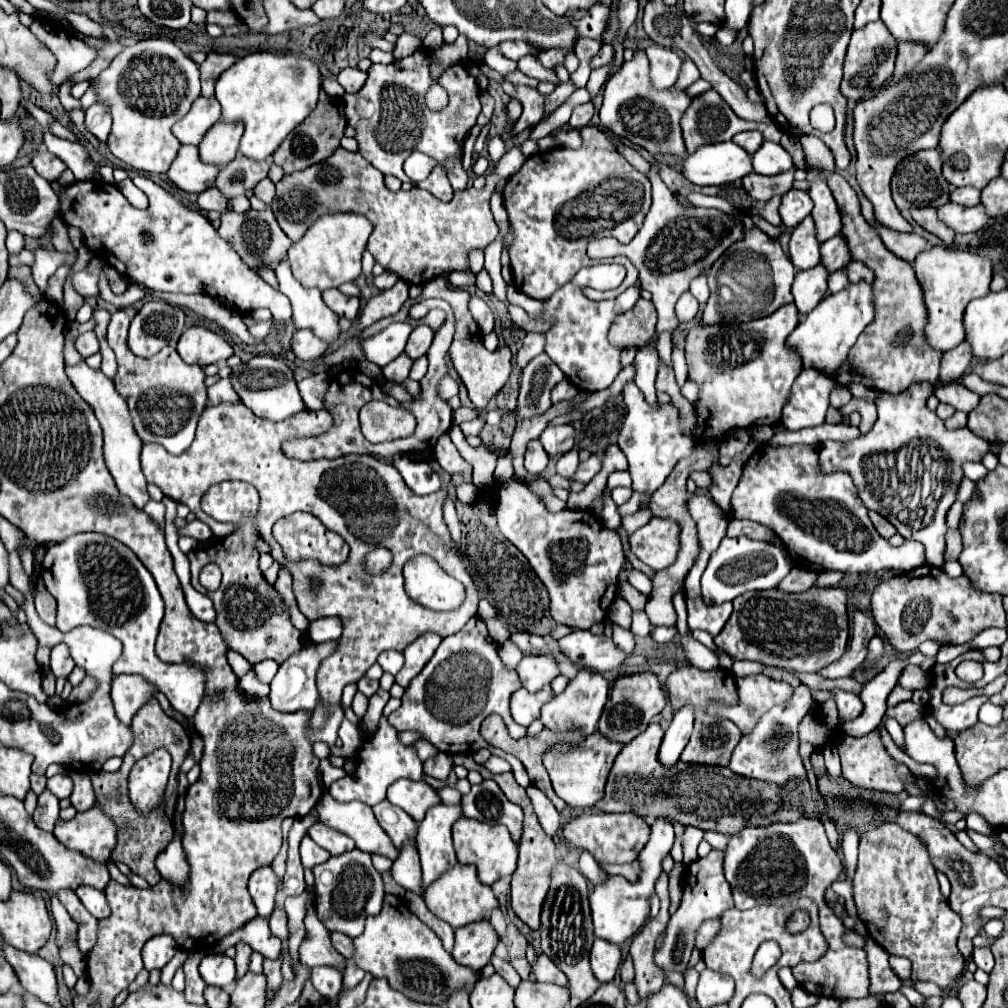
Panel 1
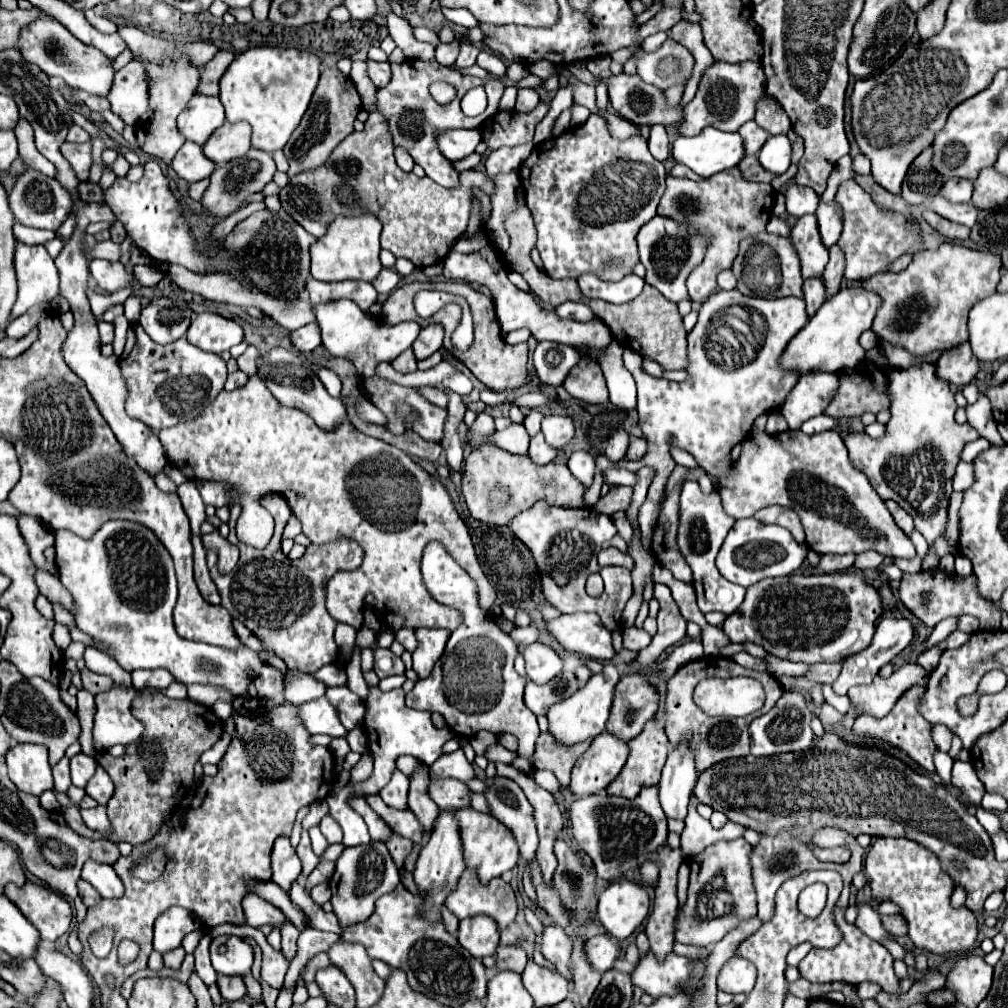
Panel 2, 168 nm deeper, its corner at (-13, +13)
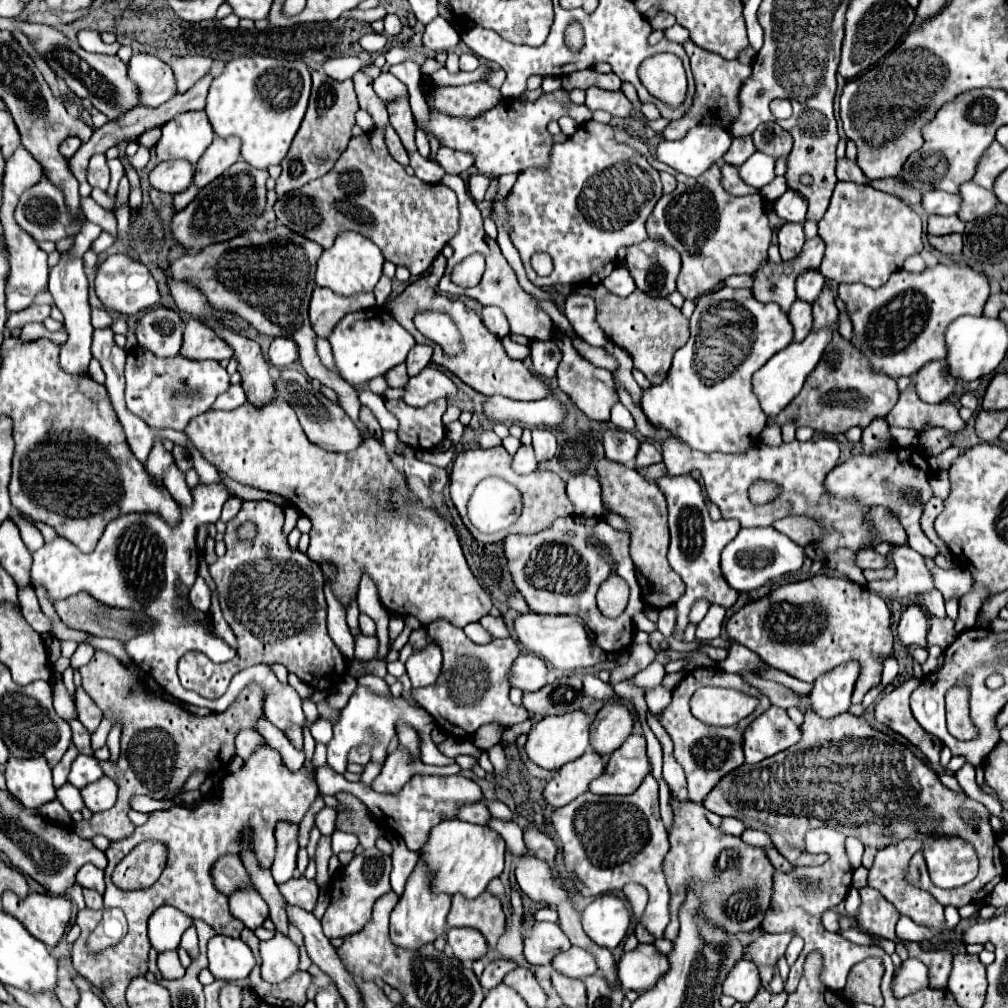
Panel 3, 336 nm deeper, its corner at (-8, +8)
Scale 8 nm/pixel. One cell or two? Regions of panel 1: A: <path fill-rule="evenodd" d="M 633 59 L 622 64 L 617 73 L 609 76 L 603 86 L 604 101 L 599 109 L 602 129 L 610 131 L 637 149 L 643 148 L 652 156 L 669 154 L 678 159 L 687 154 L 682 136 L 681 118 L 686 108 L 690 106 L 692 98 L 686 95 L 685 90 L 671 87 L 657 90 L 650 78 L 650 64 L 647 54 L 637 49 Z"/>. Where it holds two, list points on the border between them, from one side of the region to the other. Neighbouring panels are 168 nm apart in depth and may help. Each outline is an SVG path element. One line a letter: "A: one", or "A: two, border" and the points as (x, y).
A: one

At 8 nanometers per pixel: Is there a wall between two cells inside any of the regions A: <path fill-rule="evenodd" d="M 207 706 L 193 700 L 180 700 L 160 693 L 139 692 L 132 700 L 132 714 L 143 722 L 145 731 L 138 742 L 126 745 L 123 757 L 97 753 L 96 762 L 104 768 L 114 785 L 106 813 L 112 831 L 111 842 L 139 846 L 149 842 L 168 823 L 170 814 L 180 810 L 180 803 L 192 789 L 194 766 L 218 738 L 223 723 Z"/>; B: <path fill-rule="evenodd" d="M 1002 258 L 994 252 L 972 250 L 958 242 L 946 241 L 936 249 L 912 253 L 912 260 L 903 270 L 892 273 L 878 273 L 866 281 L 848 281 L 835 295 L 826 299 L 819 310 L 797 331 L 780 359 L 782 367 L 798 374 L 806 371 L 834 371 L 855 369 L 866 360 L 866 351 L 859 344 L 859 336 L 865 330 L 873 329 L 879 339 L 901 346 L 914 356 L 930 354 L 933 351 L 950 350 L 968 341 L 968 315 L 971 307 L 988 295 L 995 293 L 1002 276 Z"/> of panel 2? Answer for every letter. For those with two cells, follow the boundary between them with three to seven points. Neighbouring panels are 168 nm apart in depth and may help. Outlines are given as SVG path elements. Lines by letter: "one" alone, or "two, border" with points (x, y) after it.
A: one
B: two, border (847, 286), (862, 286), (872, 289), (881, 298), (881, 304), (871, 323), (872, 327)

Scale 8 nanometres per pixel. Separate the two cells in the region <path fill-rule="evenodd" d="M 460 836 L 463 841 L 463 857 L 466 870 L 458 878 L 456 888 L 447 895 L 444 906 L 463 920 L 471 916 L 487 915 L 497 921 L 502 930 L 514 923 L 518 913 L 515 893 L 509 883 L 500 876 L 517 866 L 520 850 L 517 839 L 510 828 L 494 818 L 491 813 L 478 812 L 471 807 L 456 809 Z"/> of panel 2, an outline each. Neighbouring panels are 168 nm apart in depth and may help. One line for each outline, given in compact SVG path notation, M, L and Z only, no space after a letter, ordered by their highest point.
M471 807L456 809L460 836L463 841L463 857L466 867L475 869L479 881L487 884L492 879L498 879L503 872L510 871L520 860L520 850L517 839L510 828L494 818L491 813L478 812Z
M466 867L466 870L461 873L461 877L458 878L456 888L447 895L444 906L451 910L451 913L455 914L455 917L459 920L478 915L491 916L494 921L497 921L499 929L502 930L514 923L515 916L517 916L518 907L515 896L510 884L504 882L501 877L492 879L489 883L483 885L479 881L476 870Z

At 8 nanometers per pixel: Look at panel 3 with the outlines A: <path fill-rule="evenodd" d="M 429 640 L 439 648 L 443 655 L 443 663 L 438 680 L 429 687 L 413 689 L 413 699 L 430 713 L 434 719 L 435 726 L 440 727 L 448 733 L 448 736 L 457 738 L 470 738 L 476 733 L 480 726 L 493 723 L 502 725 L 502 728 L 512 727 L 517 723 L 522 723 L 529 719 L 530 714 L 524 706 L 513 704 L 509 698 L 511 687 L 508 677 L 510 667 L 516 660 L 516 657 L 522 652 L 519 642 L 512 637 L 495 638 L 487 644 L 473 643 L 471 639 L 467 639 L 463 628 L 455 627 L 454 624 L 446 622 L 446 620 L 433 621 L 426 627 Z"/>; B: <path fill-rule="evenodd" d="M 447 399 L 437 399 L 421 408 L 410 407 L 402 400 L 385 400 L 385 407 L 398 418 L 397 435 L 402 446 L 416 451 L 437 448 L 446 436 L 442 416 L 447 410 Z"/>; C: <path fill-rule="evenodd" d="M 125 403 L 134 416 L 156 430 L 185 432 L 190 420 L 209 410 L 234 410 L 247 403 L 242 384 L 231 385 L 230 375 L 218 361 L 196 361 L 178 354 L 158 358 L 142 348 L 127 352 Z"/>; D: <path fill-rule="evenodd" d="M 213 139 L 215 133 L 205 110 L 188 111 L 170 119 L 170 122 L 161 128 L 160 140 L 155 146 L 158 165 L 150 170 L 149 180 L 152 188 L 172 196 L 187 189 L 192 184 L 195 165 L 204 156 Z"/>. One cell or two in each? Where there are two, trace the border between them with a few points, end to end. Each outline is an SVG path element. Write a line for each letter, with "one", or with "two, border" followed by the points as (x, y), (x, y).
A: one
B: one
C: two, border (230, 384), (213, 401), (210, 406), (211, 409)
D: two, border (158, 161), (182, 159), (194, 166)

